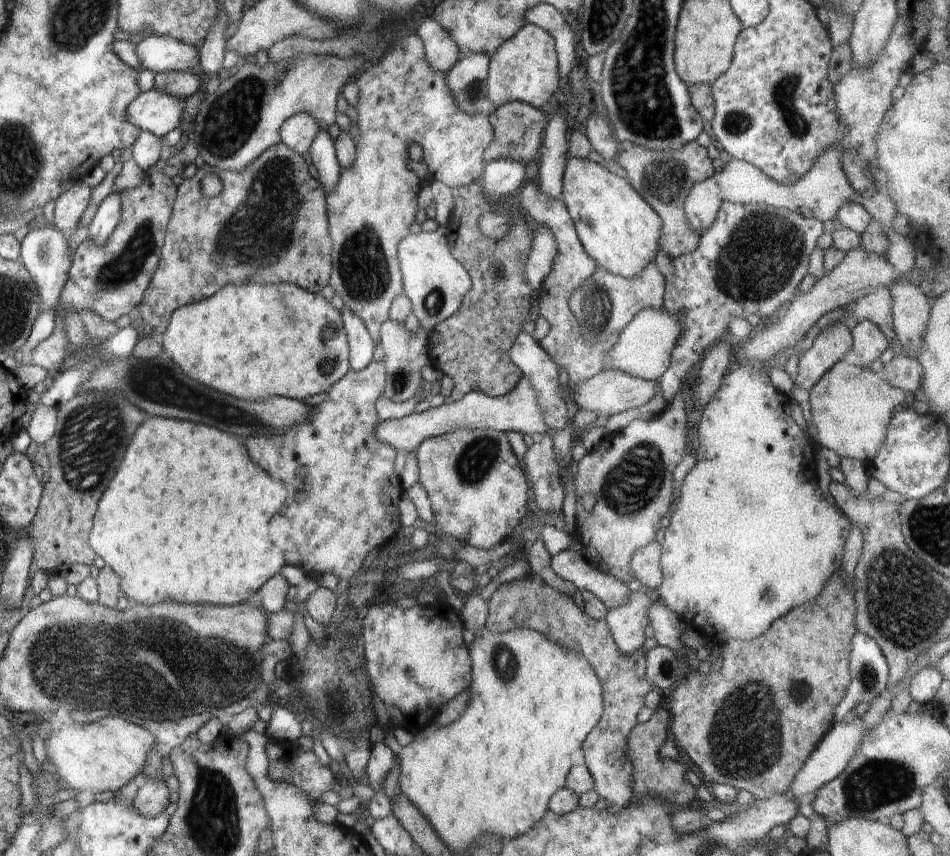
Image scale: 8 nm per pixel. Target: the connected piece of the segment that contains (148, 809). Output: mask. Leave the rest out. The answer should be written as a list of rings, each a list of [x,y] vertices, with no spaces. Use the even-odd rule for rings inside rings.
[[[148,778],[144,786],[138,787],[134,796],[134,808],[148,818],[162,814],[169,804],[170,790],[162,778]]]

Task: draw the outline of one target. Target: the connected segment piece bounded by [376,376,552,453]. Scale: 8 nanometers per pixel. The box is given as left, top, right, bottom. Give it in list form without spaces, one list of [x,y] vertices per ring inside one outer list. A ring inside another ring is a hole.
[[[522,377],[520,382],[516,384],[516,388],[502,396],[502,398],[494,398],[484,394],[483,392],[468,392],[464,394],[458,402],[448,399],[442,406],[429,407],[426,410],[416,413],[413,412],[400,420],[378,420],[376,426],[376,436],[382,444],[392,446],[394,450],[399,452],[413,452],[426,440],[433,436],[442,436],[455,430],[472,430],[491,428],[495,431],[502,432],[520,432],[522,435],[529,436],[538,434],[551,433],[544,422],[536,392],[530,384],[530,380]]]

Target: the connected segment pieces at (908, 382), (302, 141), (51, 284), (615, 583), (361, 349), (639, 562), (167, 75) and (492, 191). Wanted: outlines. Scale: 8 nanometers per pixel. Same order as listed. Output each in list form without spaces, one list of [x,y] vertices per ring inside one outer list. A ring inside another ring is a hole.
[[[895,354],[890,362],[883,365],[884,380],[906,392],[920,392],[922,386],[921,364],[917,358],[906,354]]]
[[[308,112],[292,115],[280,127],[281,141],[294,152],[304,154],[310,150],[312,140],[318,136],[320,126]]]
[[[33,230],[26,234],[26,237],[22,240],[18,261],[22,263],[22,266],[28,270],[28,274],[36,282],[36,290],[38,290],[40,300],[42,300],[40,312],[55,308],[59,304],[62,289],[66,280],[68,280],[68,270],[72,266],[74,246],[69,245],[67,237],[68,235],[62,234],[62,232]]]
[[[564,550],[550,559],[551,567],[560,578],[572,582],[580,591],[592,592],[606,608],[622,606],[631,594],[626,584],[584,560],[582,551]]]
[[[343,307],[342,313],[344,330],[347,334],[349,350],[349,363],[352,372],[364,370],[372,362],[376,343],[372,340],[366,325],[354,312]]]
[[[656,539],[650,542],[648,546],[637,548],[632,555],[630,570],[634,574],[634,579],[642,584],[643,589],[659,588],[662,584],[661,556],[662,546]]]
[[[160,72],[155,74],[154,90],[176,96],[184,102],[200,88],[200,77],[192,72]]]
[[[496,160],[485,163],[482,187],[490,199],[514,192],[525,179],[525,164],[516,160]]]

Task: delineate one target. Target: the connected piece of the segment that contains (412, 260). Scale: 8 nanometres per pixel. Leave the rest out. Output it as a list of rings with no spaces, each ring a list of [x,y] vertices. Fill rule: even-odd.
[[[439,226],[434,232],[410,233],[397,246],[403,290],[418,318],[419,328],[426,330],[426,334],[432,334],[437,324],[456,314],[462,298],[472,288],[472,280],[450,252],[447,238],[448,226]]]

